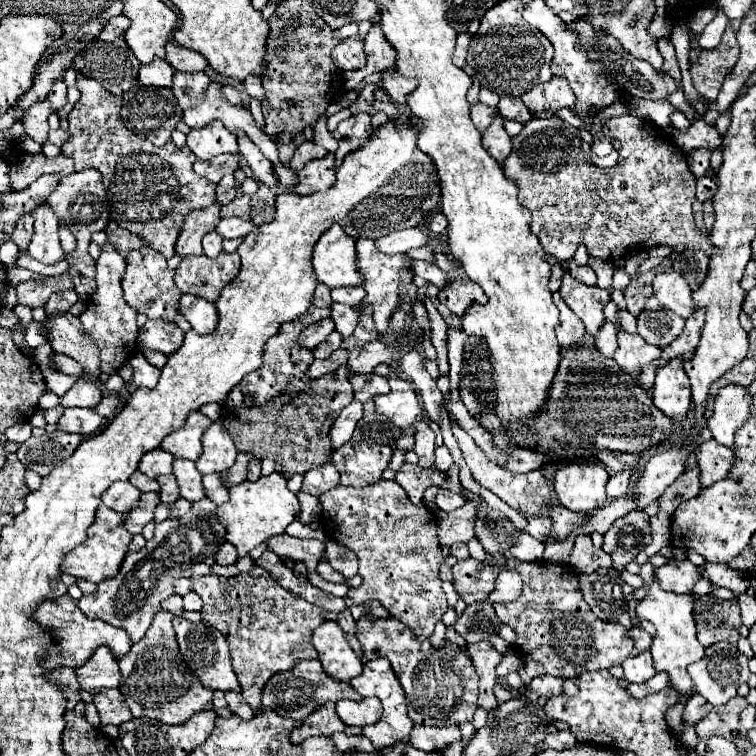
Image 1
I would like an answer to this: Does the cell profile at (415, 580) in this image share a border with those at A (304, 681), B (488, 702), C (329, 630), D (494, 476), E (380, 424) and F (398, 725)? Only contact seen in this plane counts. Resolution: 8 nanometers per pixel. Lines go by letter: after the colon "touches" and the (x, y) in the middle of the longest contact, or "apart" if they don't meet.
A: apart
B: apart
C: apart
D: apart
E: touches (360, 487)
F: apart

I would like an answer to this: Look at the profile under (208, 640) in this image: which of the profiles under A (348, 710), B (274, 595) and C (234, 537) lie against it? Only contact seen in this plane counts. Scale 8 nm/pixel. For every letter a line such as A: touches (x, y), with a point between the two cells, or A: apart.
A: apart
B: touches (228, 649)
C: apart

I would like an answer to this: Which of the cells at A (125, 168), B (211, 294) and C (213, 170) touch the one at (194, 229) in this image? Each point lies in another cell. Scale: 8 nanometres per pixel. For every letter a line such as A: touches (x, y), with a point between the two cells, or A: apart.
A: touches (183, 221)
B: touches (192, 255)
C: apart

